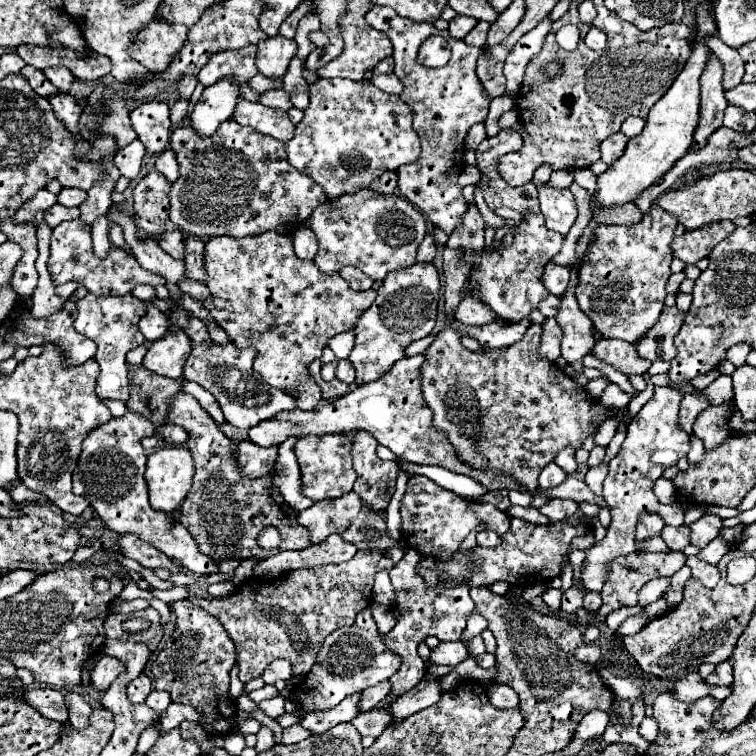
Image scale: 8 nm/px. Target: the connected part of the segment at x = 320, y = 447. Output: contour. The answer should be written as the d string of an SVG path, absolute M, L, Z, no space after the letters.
M325 435L325 437L301 437L293 451L301 469L301 493L313 501L337 499L353 489L355 473L351 463L351 439L347 435Z

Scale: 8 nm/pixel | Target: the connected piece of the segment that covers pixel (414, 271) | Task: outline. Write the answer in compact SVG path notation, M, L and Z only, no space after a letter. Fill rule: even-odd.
M417 263L389 273L377 289L377 299L355 327L355 347L347 357L355 367L355 385L377 381L403 357L411 341L427 337L435 327L437 303L439 277L433 263Z

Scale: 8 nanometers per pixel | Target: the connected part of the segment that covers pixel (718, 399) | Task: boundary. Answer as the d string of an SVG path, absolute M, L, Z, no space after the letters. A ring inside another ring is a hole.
M721 375L719 379L715 379L707 389L707 401L713 405L721 405L725 399L733 397L733 385L731 385L731 377L729 375Z

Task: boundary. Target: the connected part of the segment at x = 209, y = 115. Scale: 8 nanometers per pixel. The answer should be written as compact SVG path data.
M217 81L201 93L199 103L193 107L189 125L199 137L211 137L223 121L229 121L237 105L231 81Z

